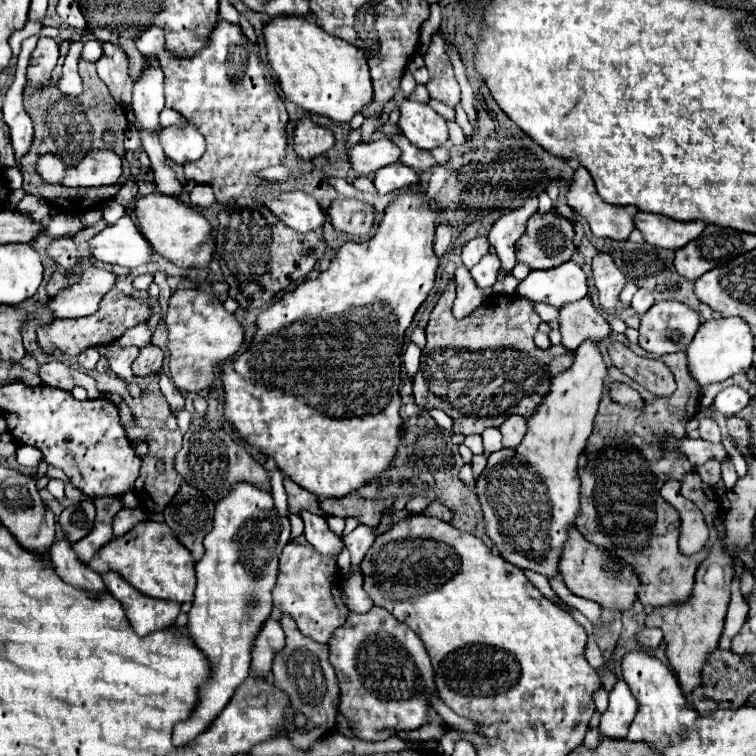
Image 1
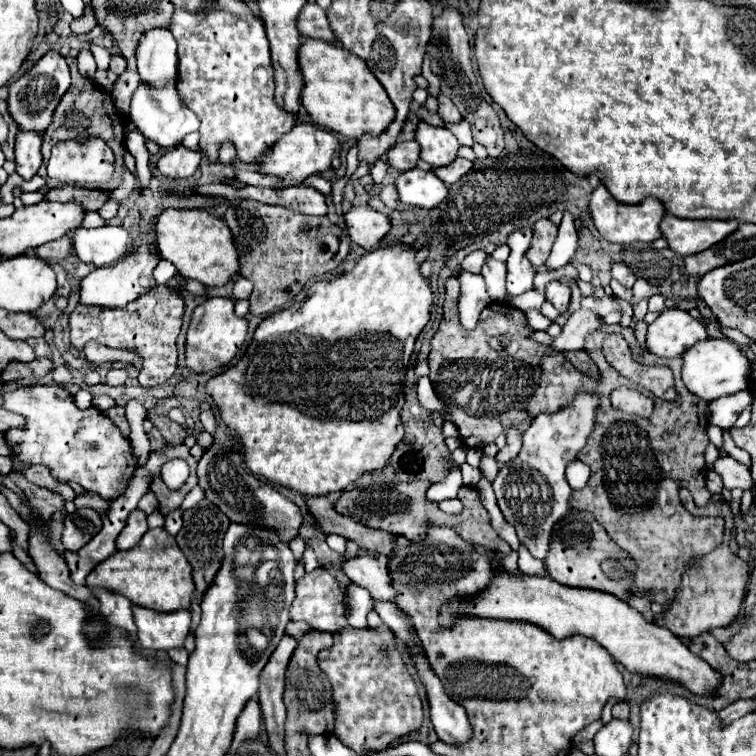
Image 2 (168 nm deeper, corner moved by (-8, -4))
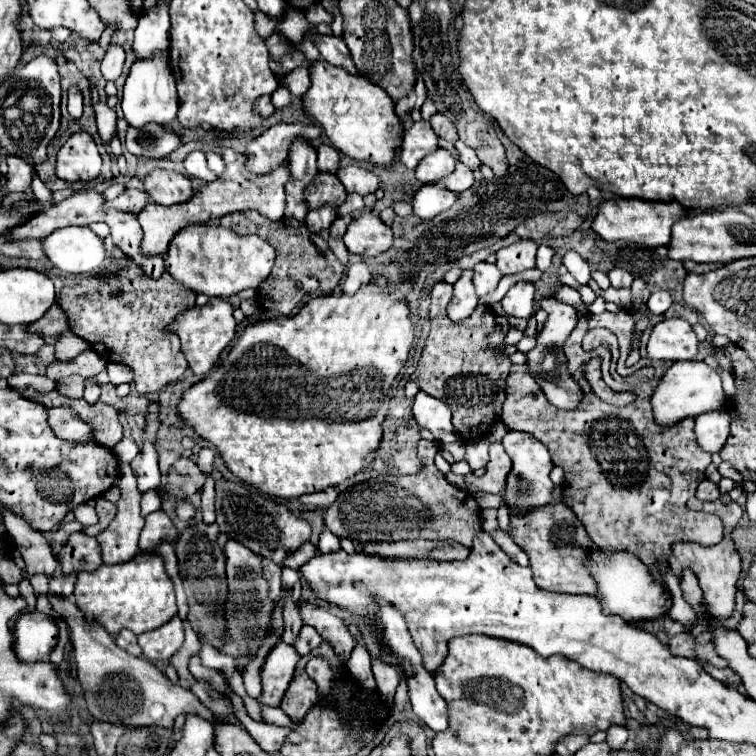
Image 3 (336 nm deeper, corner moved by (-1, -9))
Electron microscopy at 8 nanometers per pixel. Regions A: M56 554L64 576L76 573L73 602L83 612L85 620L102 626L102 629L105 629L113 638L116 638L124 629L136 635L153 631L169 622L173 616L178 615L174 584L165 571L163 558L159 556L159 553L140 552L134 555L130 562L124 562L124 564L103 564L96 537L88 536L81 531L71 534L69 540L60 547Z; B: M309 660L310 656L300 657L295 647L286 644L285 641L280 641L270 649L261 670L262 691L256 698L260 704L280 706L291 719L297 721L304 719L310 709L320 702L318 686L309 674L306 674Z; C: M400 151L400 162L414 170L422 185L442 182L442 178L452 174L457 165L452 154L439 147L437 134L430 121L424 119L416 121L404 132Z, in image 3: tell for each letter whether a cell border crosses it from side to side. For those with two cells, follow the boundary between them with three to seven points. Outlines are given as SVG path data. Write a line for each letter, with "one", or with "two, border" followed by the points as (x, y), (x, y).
A: two, border (103, 564), (92, 571), (81, 570), (76, 573)
B: two, border (300, 657), (296, 663), (292, 680), (280, 700), (280, 705)
C: two, border (440, 148), (426, 154), (416, 165), (415, 169)

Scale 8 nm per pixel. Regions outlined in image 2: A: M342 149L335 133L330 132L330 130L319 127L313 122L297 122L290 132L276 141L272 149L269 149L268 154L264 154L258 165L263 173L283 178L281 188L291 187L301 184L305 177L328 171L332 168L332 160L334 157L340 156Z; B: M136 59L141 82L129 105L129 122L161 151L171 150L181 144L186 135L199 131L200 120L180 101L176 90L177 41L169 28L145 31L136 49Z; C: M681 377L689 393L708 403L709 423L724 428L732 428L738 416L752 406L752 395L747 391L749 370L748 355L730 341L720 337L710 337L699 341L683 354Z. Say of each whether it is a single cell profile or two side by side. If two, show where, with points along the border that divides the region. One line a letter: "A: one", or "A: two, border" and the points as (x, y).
A: one
B: two, border (141, 82), (145, 82), (152, 87), (160, 87), (172, 81), (174, 82)
C: two, border (746, 390), (731, 392), (708, 403)

